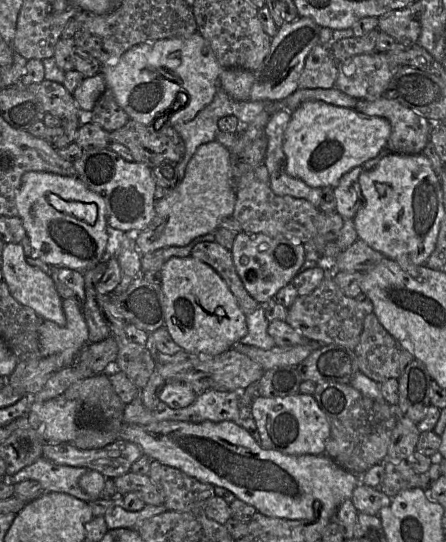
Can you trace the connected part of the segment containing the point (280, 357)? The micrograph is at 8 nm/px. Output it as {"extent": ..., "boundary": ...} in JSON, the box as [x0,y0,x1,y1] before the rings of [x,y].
{"extent":[231,342,321,370],"boundary":[[[310,342],[304,345],[287,347],[275,346],[269,350],[263,350],[254,346],[235,344],[231,349],[246,355],[253,361],[260,364],[264,370],[281,366],[296,367],[315,349],[321,347],[318,342]]]}

